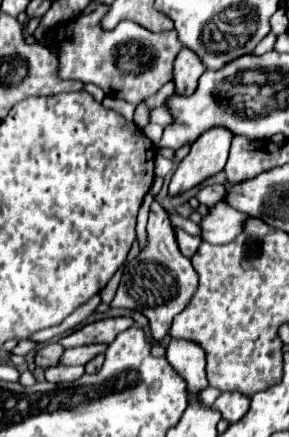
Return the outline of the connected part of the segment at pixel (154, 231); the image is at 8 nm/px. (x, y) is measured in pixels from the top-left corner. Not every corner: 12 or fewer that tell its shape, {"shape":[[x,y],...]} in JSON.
{"shape":[[153,200],[147,244],[123,268],[109,306],[137,308],[151,340],[197,290],[165,208]]}

